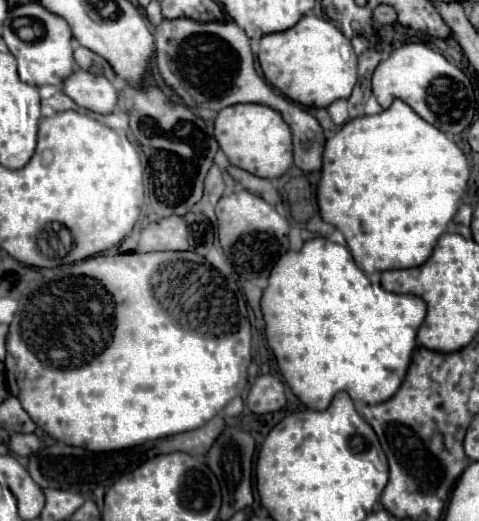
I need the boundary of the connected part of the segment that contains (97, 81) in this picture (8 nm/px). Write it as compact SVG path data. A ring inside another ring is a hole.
M75 69L65 79L63 93L93 113L111 113L117 105L117 89L103 75L93 75L85 69Z

